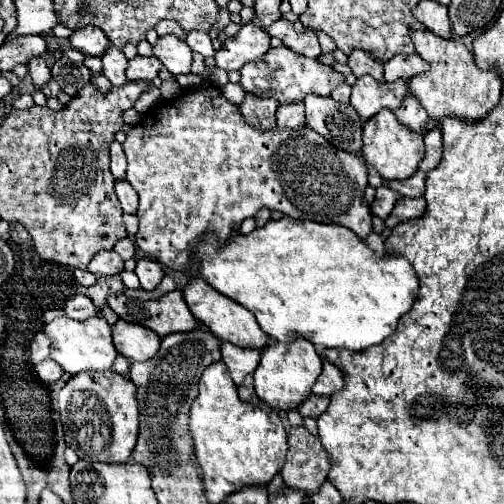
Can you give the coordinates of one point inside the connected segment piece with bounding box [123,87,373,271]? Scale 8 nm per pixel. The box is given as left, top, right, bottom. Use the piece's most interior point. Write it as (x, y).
(197, 166)

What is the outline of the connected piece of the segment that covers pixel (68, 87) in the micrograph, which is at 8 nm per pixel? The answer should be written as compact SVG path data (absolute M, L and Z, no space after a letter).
M65 57L51 65L51 75L67 95L77 95L91 79L91 71L83 63L73 63Z

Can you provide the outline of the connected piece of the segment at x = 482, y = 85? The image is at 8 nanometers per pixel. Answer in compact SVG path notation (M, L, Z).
M429 29L415 31L411 35L417 55L429 63L429 71L423 75L417 75L409 79L411 93L421 101L427 115L431 117L431 123L427 125L427 131L433 127L439 127L445 117L459 117L463 121L479 121L483 119L501 99L501 81L497 71L483 71L475 65L473 53L457 39L443 39L439 35L433 35Z

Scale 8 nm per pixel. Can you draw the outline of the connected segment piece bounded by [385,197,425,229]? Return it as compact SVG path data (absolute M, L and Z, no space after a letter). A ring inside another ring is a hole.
M401 197L397 203L395 203L395 209L391 211L389 219L385 221L385 225L389 229L393 229L395 225L407 221L407 219L415 219L415 217L421 217L425 213L425 199L419 197L419 199L407 199L407 197Z

